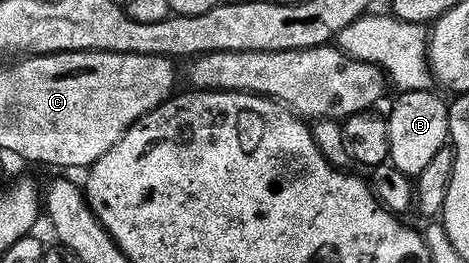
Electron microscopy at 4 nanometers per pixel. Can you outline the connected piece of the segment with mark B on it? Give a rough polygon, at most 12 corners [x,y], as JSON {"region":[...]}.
{"region":[[398,93],[389,161],[416,176],[449,142],[446,99]]}

